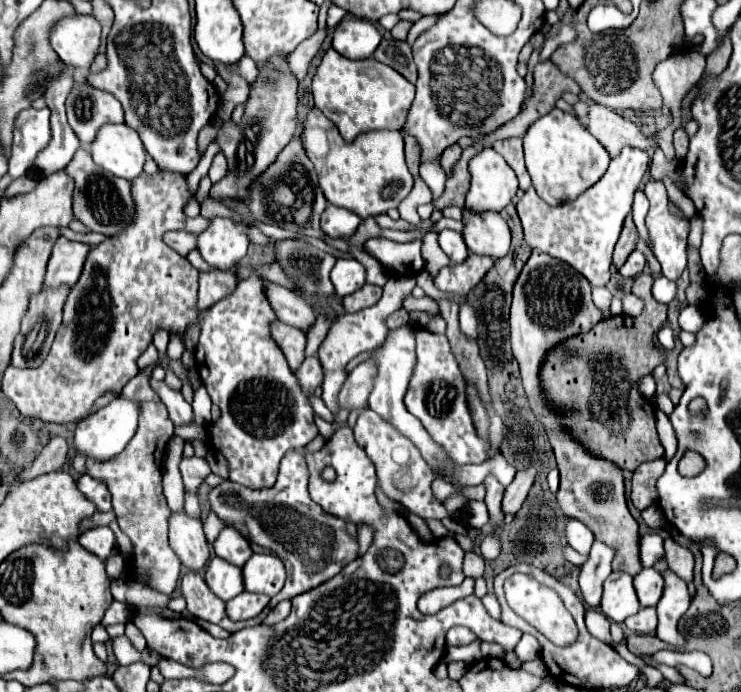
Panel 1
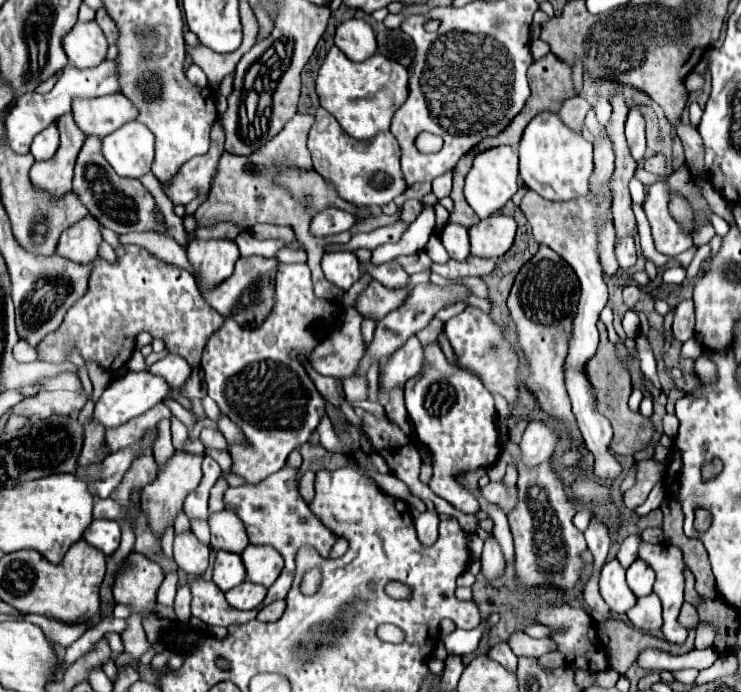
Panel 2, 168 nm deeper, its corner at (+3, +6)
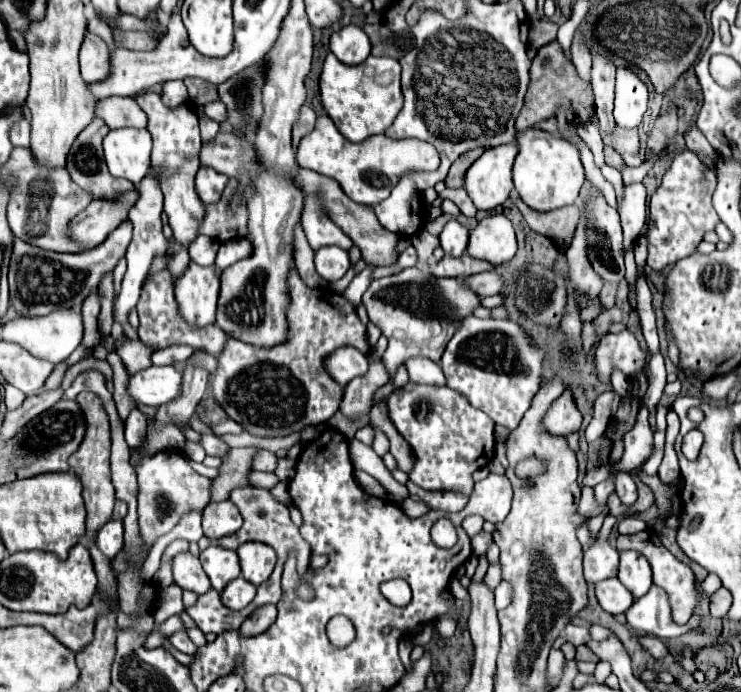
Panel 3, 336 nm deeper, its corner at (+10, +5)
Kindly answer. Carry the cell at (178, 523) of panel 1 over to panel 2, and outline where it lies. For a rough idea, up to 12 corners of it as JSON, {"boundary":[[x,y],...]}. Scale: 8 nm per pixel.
{"boundary":[[193,532],[175,536],[175,562],[197,578],[209,566],[209,546]]}

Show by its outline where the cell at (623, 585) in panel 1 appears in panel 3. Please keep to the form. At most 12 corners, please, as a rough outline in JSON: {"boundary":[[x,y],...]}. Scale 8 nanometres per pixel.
{"boundary":[[618,577],[598,581],[596,599],[612,615],[626,613],[632,593]]}

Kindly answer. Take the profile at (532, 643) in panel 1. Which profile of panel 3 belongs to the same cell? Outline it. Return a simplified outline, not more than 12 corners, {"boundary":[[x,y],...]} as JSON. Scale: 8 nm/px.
{"boundary":[[572,623],[560,631],[576,647],[590,641],[588,627]]}

